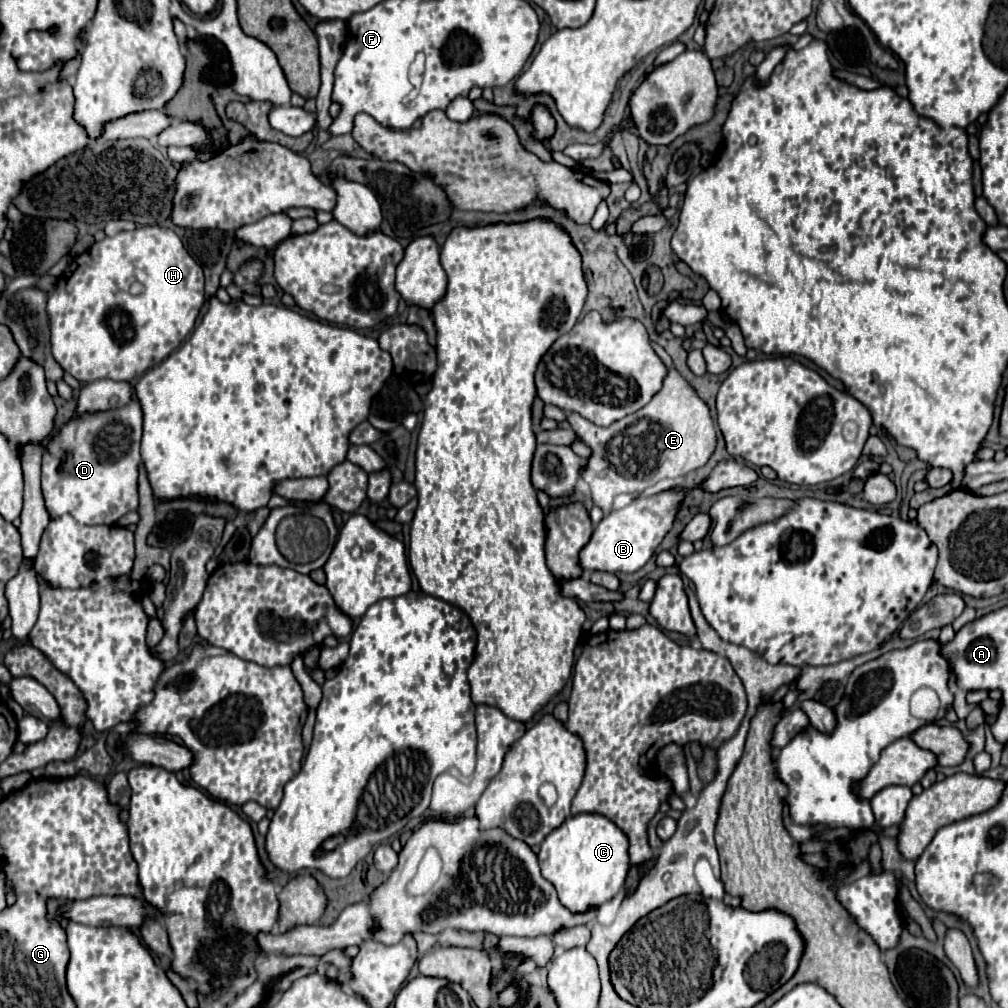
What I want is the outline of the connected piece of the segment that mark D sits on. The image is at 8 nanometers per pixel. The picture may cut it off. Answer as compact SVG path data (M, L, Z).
M132 400L124 408L106 410L98 414L82 414L76 420L68 420L58 436L50 440L42 454L42 492L50 518L70 514L80 524L114 524L126 512L138 508L138 464L140 464L140 440L142 440L142 408L138 400Z

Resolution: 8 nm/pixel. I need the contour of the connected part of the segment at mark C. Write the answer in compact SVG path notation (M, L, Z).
M602 814L568 816L542 842L538 860L542 876L554 884L560 902L572 912L584 912L590 906L602 906L622 888L630 858L628 836Z

